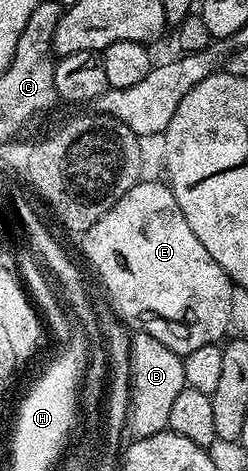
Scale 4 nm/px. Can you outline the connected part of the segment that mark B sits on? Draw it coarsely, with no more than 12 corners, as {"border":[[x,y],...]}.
{"border":[[130,338],[129,432],[165,433],[188,388],[182,357]]}

